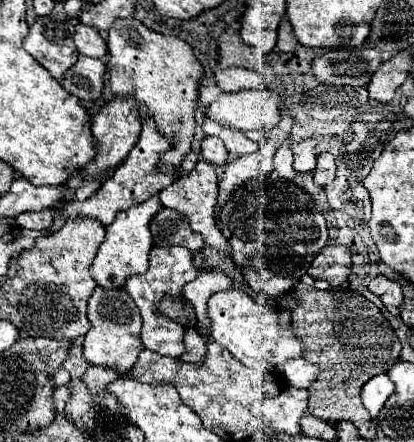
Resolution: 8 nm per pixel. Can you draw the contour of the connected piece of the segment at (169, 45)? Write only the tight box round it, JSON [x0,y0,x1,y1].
[106,18,202,172]

